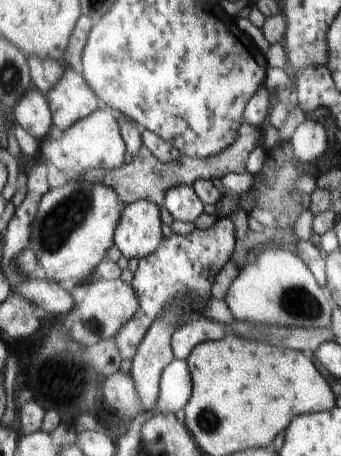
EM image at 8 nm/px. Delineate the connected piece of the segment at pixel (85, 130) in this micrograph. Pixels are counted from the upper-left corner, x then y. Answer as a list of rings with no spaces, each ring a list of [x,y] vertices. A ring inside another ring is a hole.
[[[99,107],[90,116],[72,124],[60,139],[48,137],[40,141],[40,147],[43,155],[56,169],[74,169],[74,171],[93,170],[96,167],[114,169],[124,163],[124,153],[127,150],[124,149],[125,141],[120,137],[120,130],[118,118],[108,109]]]

